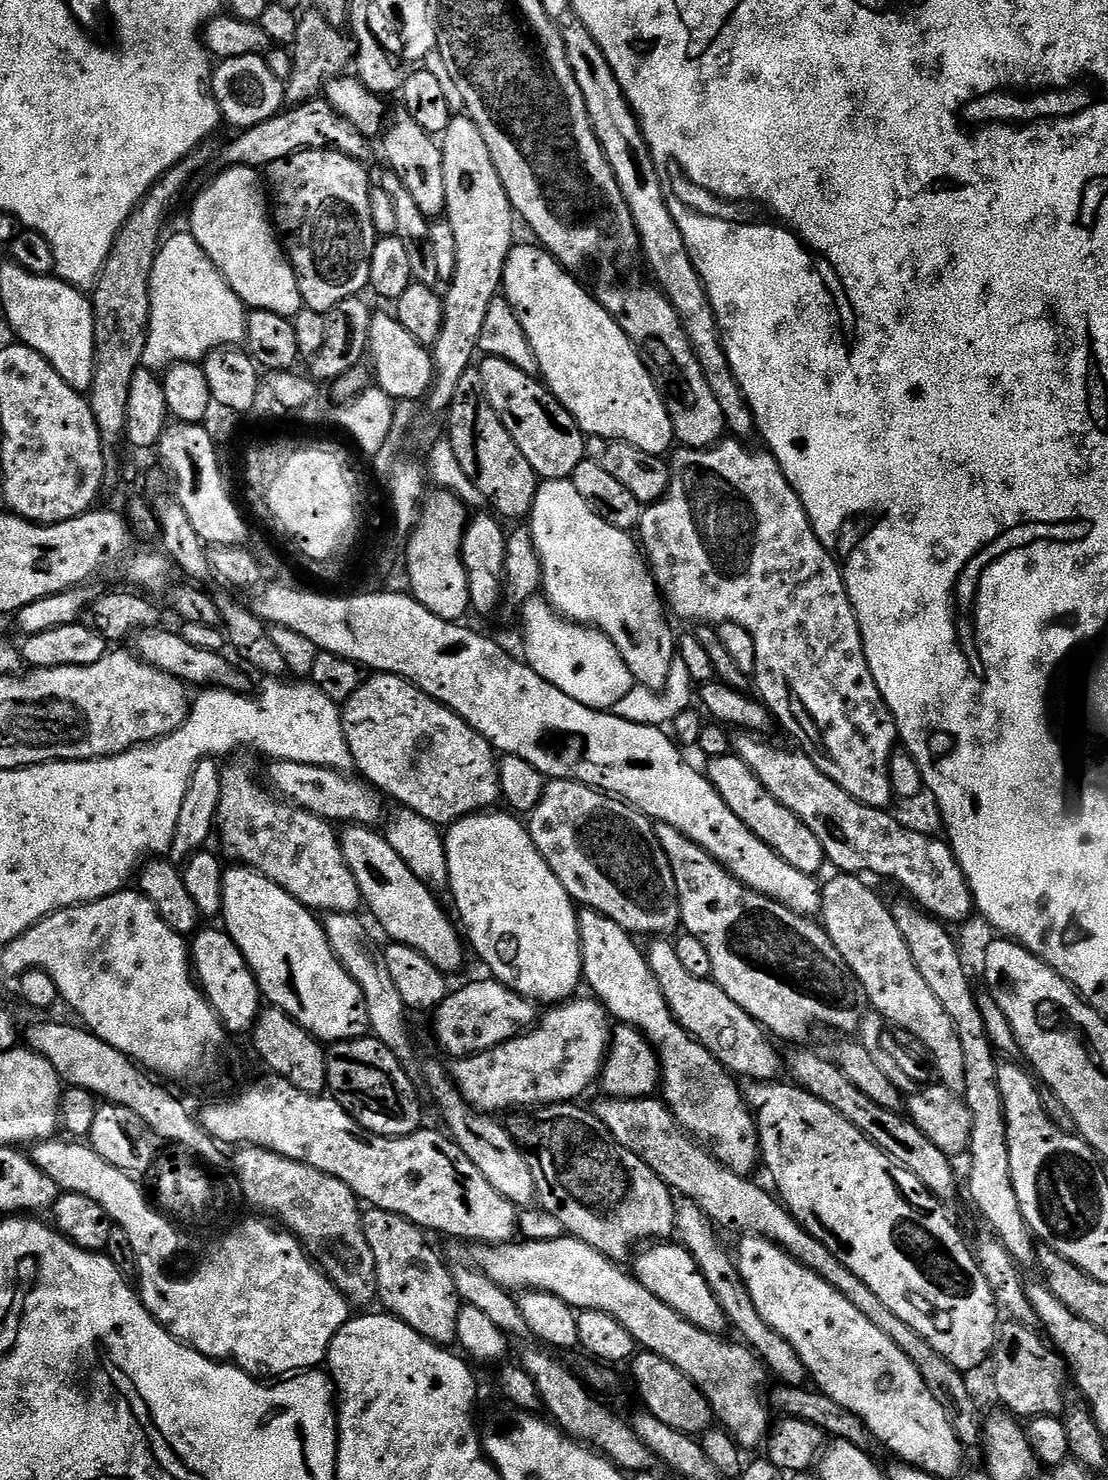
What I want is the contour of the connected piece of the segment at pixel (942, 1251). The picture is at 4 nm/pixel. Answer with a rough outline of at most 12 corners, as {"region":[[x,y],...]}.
{"region":[[799,1086],[746,1092],[775,1195],[965,1374],[998,1308],[941,1201]]}

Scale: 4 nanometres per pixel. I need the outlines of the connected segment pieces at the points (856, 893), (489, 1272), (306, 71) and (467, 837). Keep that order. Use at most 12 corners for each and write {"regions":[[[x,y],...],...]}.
{"regions":[[[859,875],[823,881],[818,916],[871,1011],[963,1093],[959,1037]],[[572,1236],[477,1247],[500,1288],[600,1310],[702,1390],[741,1449],[766,1369]],[[321,13],[296,22],[284,104],[307,104],[354,60]],[[507,811],[446,832],[447,891],[491,979],[582,984],[578,914]]]}

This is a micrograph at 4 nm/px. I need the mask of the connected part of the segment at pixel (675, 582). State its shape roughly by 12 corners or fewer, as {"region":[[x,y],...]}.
{"region":[[677,447],[638,544],[737,624],[773,721],[884,808],[898,744],[837,561],[771,454]]}

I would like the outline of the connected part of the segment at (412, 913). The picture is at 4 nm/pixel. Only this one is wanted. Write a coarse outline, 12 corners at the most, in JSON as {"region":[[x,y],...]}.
{"region":[[368,826],[338,841],[363,907],[391,943],[440,972],[462,938],[433,891]]}

